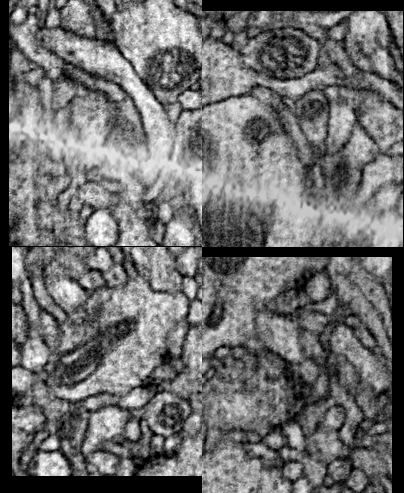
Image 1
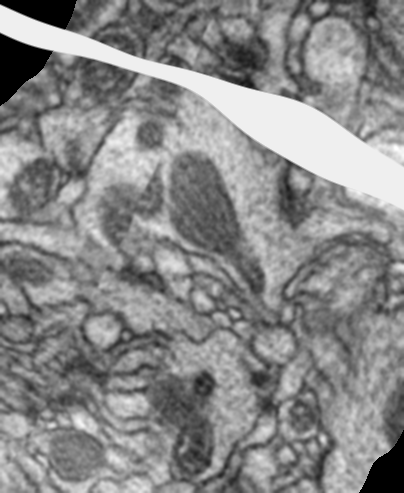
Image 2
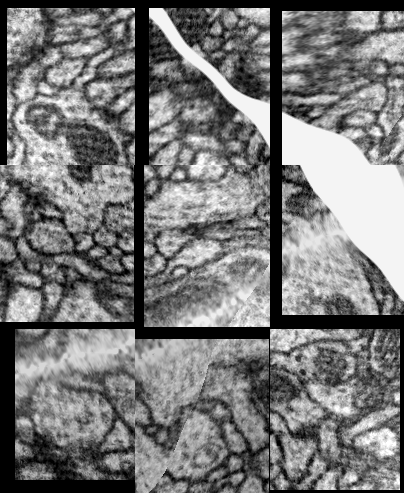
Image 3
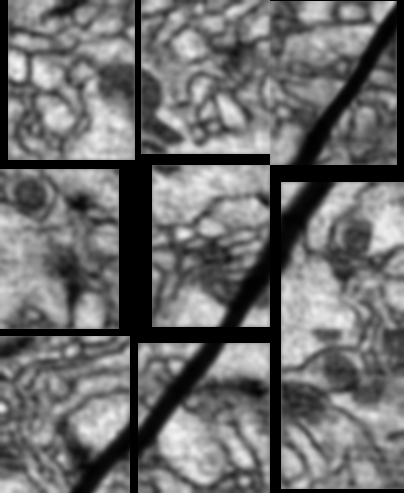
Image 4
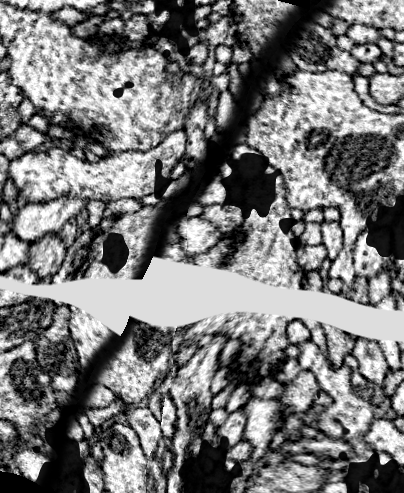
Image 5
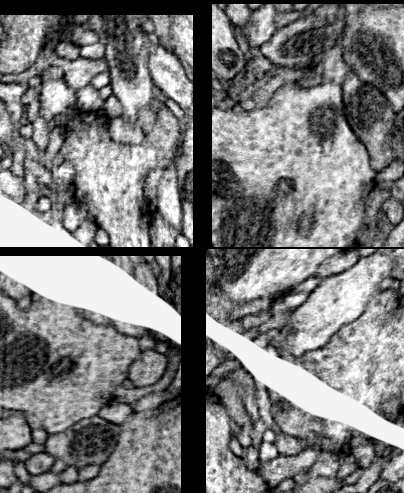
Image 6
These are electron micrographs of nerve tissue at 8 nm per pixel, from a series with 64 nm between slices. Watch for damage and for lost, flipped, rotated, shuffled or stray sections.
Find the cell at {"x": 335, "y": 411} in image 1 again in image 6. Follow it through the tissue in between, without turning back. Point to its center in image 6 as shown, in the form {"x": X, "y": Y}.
{"x": 287, "y": 444}

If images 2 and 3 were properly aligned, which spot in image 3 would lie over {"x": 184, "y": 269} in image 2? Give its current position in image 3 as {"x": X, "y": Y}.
{"x": 178, "y": 258}

